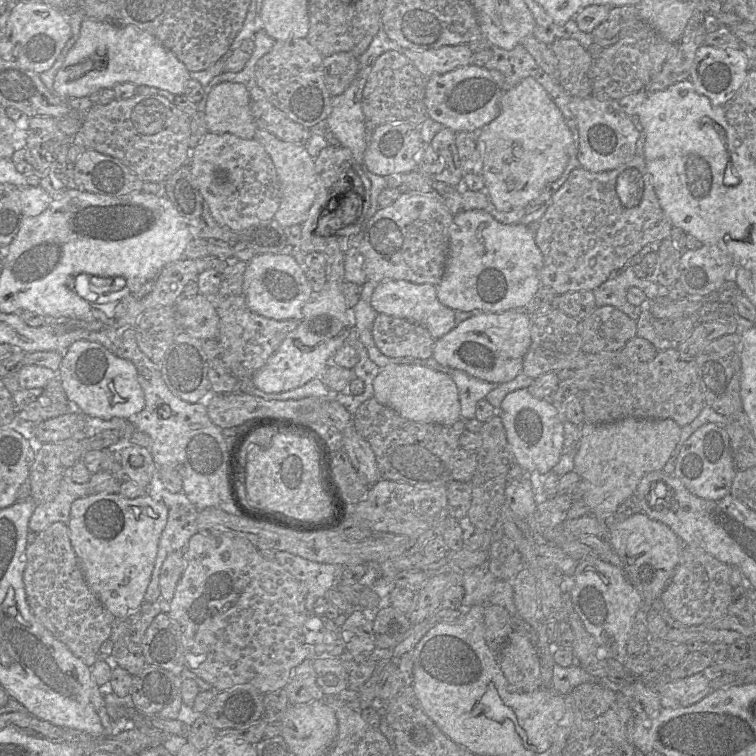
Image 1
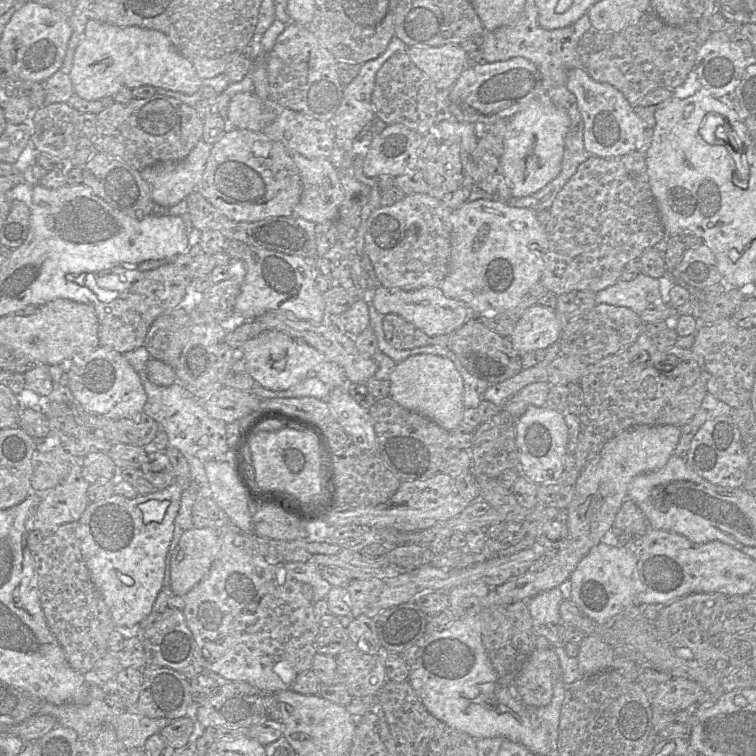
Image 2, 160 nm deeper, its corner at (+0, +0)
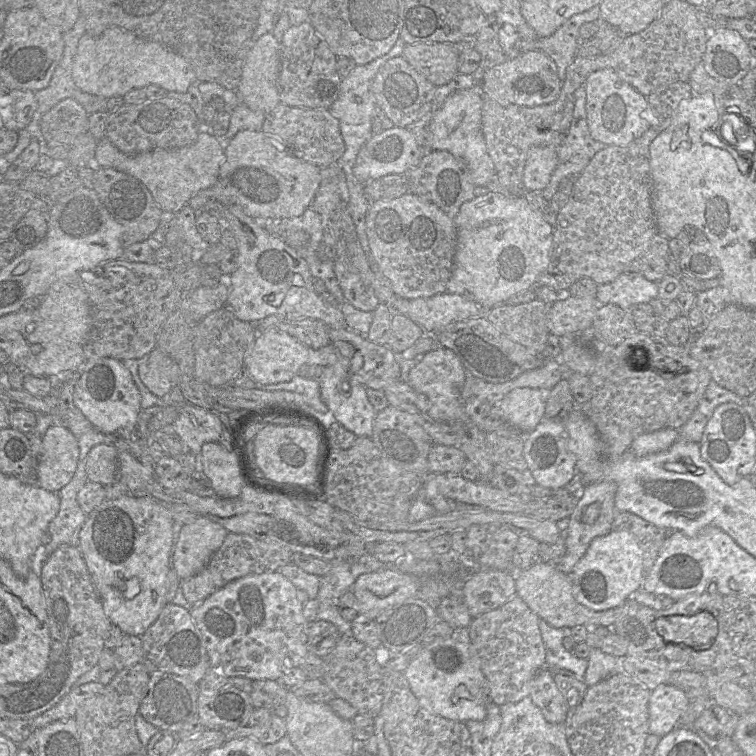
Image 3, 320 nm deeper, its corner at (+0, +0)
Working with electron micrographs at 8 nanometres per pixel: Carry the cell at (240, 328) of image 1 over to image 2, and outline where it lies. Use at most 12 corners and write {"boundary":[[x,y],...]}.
{"boundary":[[286,312],[253,320],[306,342],[341,366],[348,381],[365,384],[378,365],[355,337],[333,324]]}

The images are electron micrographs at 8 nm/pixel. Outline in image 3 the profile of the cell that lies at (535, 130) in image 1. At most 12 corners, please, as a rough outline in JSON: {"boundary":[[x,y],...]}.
{"boundary":[[557,147],[531,148],[524,188],[541,193],[557,162]]}

